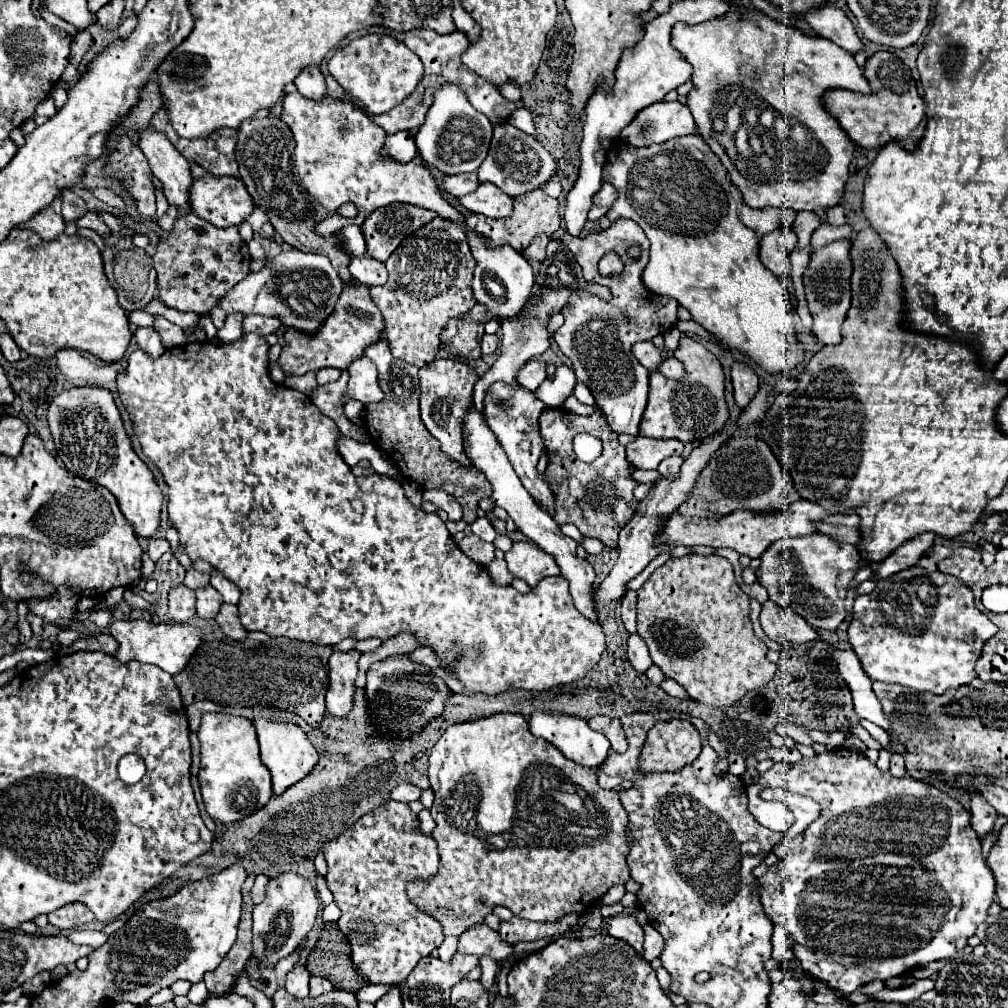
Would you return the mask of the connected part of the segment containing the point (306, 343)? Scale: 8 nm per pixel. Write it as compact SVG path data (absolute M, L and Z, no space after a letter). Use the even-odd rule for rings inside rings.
M344 283L344 289L340 293L340 299L334 307L334 311L330 313L330 317L318 327L318 331L314 335L304 335L298 333L296 329L286 329L284 333L284 349L280 353L280 367L286 373L286 377L290 375L304 375L306 371L318 371L322 367L338 367L338 369L346 369L352 361L360 359L364 355L364 351L378 343L382 339L382 335L386 333L386 325L384 325L384 317L378 311L376 303L372 303L370 297L370 289L362 283ZM346 307L356 307L362 311L368 311L372 315L370 321L362 321L354 315L346 313Z

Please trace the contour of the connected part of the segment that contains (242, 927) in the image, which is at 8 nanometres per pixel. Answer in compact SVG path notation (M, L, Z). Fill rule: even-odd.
M248 877L244 883L244 905L242 905L242 919L238 925L238 939L234 947L226 953L226 959L212 971L204 975L204 983L210 991L210 995L224 995L230 991L234 977L244 969L244 963L250 959L250 913L252 913L252 899L250 899L250 887L254 885L254 879Z

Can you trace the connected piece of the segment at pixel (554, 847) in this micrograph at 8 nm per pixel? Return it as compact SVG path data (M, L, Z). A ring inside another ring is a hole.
M496 713L490 717L478 717L462 723L454 723L444 731L444 735L438 739L430 753L430 789L434 791L434 805L430 809L432 819L436 821L436 829L432 837L438 843L438 855L440 855L440 867L432 881L414 881L408 883L408 893L416 907L420 911L430 913L434 919L440 921L444 927L444 935L460 935L466 931L466 927L482 923L488 913L492 913L494 905L508 907L514 915L528 919L528 921L556 921L566 913L584 913L586 909L592 909L590 905L596 903L612 885L626 883L630 879L630 867L626 863L626 857L630 853L630 837L628 837L628 815L618 799L616 791L602 789L598 785L598 771L592 767L584 767L568 757L562 755L552 743L546 739L534 737L528 729L528 719L520 713ZM512 829L512 837L490 837L500 835Z

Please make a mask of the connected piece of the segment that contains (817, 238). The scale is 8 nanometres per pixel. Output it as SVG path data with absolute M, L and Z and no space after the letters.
M826 223L826 225L820 225L814 231L810 245L812 245L812 251L816 251L816 249L822 249L822 247L826 247L826 245L838 241L838 239L846 239L850 235L852 235L852 227L848 223L846 225L840 225L840 227L830 227Z

